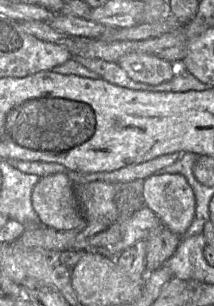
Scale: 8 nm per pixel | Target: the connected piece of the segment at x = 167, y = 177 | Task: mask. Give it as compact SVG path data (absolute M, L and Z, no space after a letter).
M152 174L143 180L144 206L152 210L162 224L173 234L182 236L195 215L195 196L187 180L181 174Z

